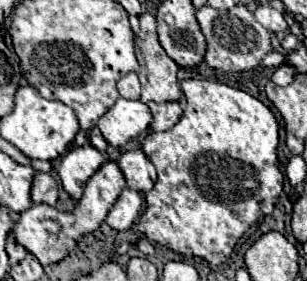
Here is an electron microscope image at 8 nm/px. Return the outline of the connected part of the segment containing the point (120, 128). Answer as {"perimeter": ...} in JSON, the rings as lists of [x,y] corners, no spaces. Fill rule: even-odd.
{"perimeter":[[[120,97],[108,109],[108,113],[98,119],[98,129],[112,147],[120,147],[126,145],[132,137],[138,137],[142,131],[146,131],[150,123],[152,113],[146,103],[142,103],[140,99],[134,101]]]}

